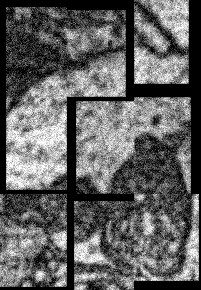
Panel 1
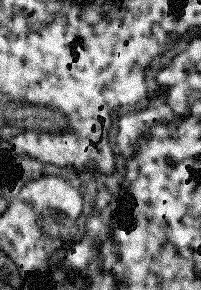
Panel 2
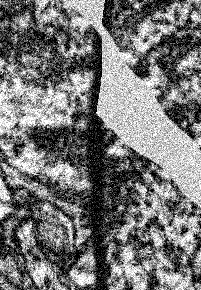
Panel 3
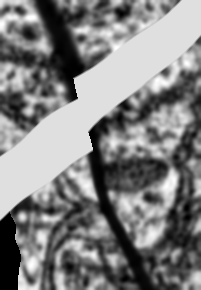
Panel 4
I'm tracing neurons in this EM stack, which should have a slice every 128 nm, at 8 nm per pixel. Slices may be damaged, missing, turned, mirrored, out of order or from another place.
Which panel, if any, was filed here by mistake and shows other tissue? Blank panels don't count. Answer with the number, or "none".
1

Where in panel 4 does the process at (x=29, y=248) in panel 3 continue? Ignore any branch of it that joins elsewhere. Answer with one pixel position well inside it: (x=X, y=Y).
(x=77, y=276)

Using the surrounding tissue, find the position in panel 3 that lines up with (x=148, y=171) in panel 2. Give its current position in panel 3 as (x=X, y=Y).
(x=126, y=182)

